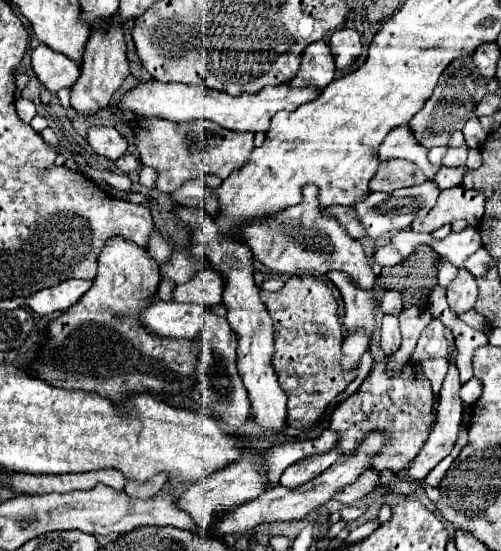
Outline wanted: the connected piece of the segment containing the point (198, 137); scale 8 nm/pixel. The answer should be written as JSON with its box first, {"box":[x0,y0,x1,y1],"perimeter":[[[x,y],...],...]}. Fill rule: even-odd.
{"box":[132,118,254,194],"perimeter":[[[148,118],[140,126],[132,128],[136,134],[136,148],[140,150],[140,162],[156,170],[156,190],[170,194],[178,190],[186,180],[202,178],[206,174],[228,178],[234,170],[242,168],[248,160],[250,150],[254,148],[254,134],[250,132],[232,132],[222,126],[216,126],[208,120],[196,122],[168,122],[166,118]]]}

